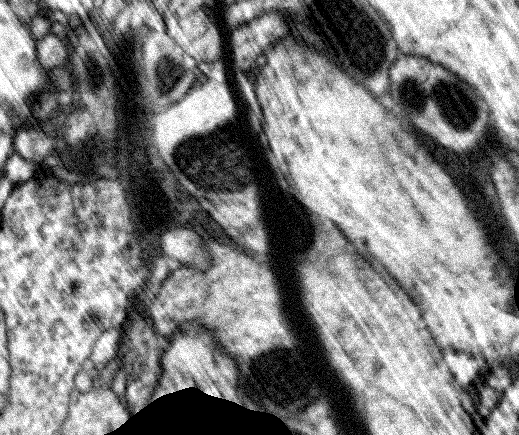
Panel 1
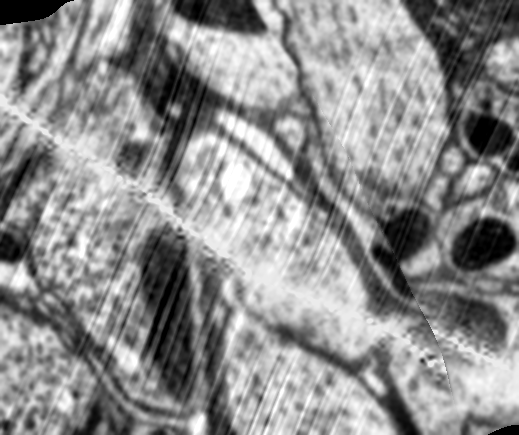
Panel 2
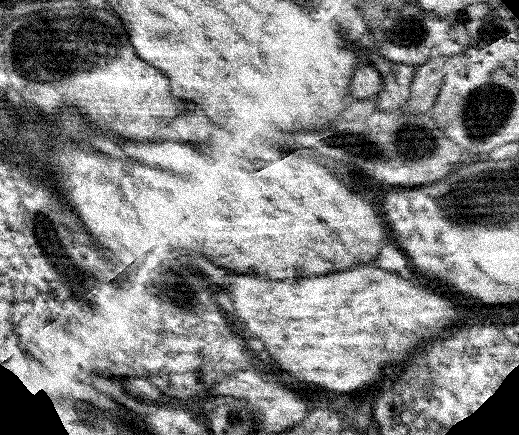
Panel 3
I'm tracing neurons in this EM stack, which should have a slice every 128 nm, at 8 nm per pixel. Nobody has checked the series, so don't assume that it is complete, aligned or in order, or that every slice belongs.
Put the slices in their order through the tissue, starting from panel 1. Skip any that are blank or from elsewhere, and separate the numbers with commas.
1, 3, 2

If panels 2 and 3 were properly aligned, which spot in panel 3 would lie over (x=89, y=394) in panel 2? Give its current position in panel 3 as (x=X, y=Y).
(x=164, y=416)

